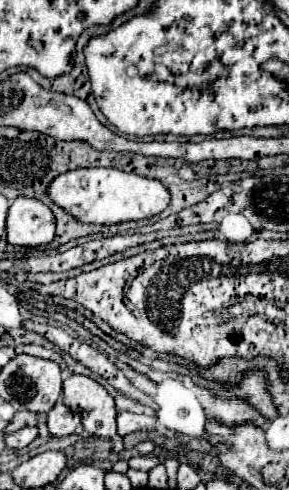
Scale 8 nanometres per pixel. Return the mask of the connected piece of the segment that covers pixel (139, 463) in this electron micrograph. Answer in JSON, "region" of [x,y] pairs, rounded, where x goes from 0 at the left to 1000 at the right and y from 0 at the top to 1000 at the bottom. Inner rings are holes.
{"region":[[[474,929],[474,933],[446,937],[446,953],[453,957],[488,957],[488,961],[516,961],[550,945],[557,945],[557,937],[543,929]]]}

